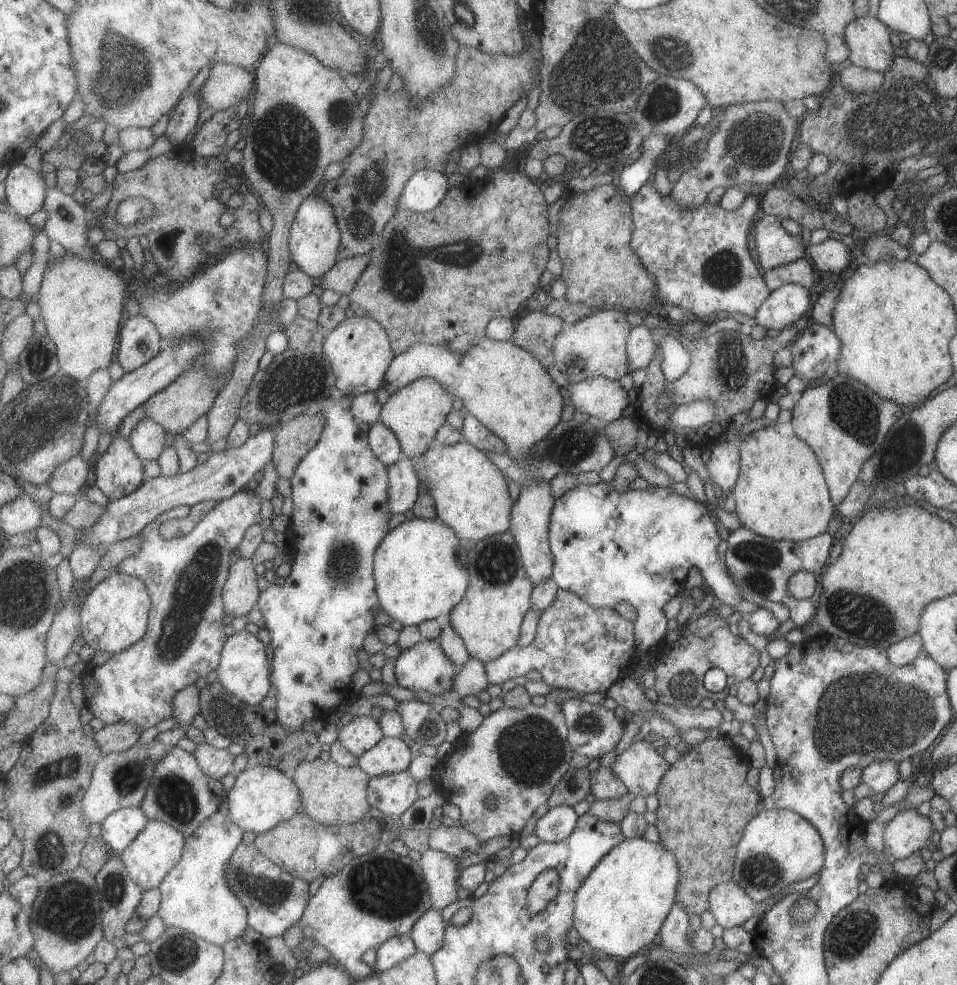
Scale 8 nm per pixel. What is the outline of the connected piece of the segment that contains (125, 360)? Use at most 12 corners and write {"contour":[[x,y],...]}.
{"contour":[[144,314],[127,316],[116,358],[131,371],[166,347]]}

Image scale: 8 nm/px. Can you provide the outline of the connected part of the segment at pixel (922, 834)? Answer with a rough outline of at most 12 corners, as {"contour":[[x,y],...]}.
{"contour":[[916,808],[899,810],[882,841],[895,859],[929,846],[936,829]]}

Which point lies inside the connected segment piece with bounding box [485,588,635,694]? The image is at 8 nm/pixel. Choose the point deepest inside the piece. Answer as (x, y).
(578, 647)

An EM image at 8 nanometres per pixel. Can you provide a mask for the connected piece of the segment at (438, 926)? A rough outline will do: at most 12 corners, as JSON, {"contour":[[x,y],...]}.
{"contour":[[433,908],[410,935],[419,951],[445,946],[444,914]]}

